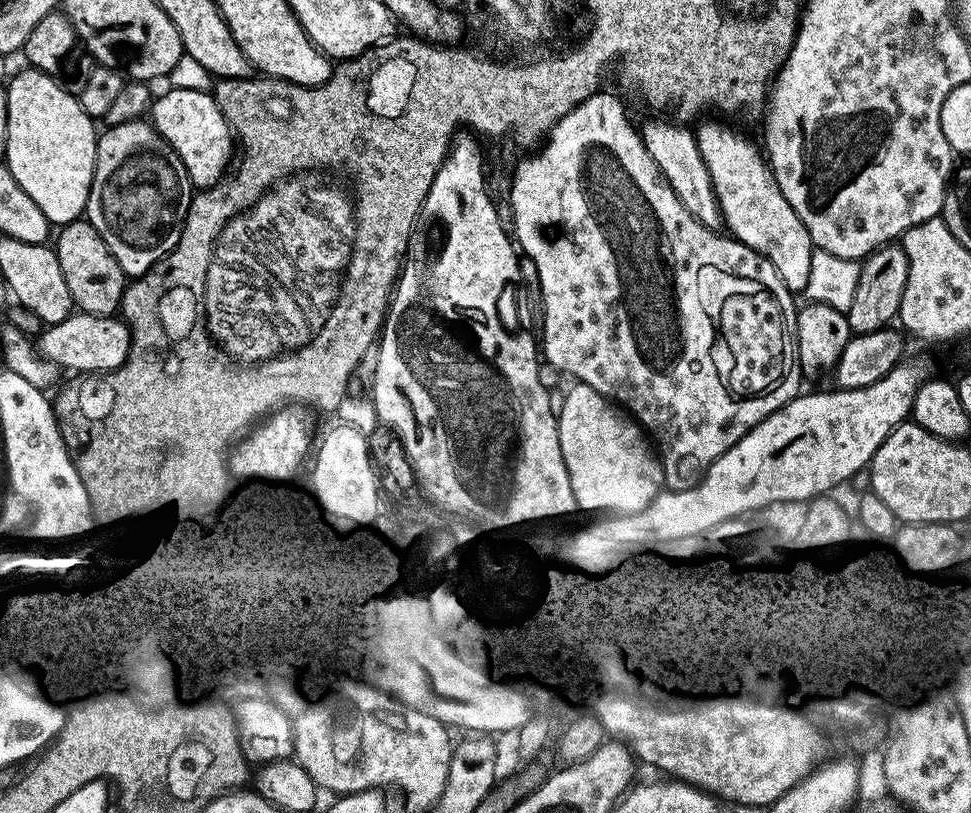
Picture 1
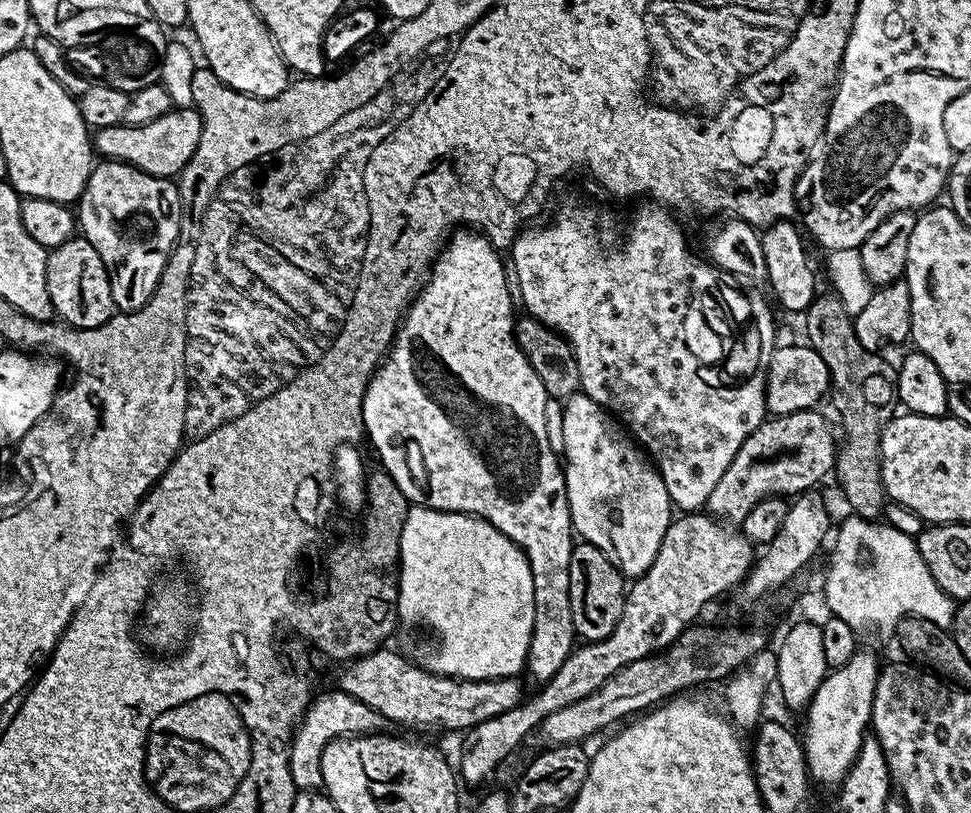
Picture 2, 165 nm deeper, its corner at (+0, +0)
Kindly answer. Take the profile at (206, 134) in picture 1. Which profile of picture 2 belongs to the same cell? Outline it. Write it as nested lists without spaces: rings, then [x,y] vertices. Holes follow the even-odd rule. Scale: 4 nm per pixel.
[[[173,107],[172,111],[162,114],[162,118],[146,122],[146,126],[122,123],[95,129],[94,148],[105,160],[121,160],[123,164],[130,164],[151,176],[176,178],[186,162],[190,162],[201,134],[202,122],[195,108]]]

